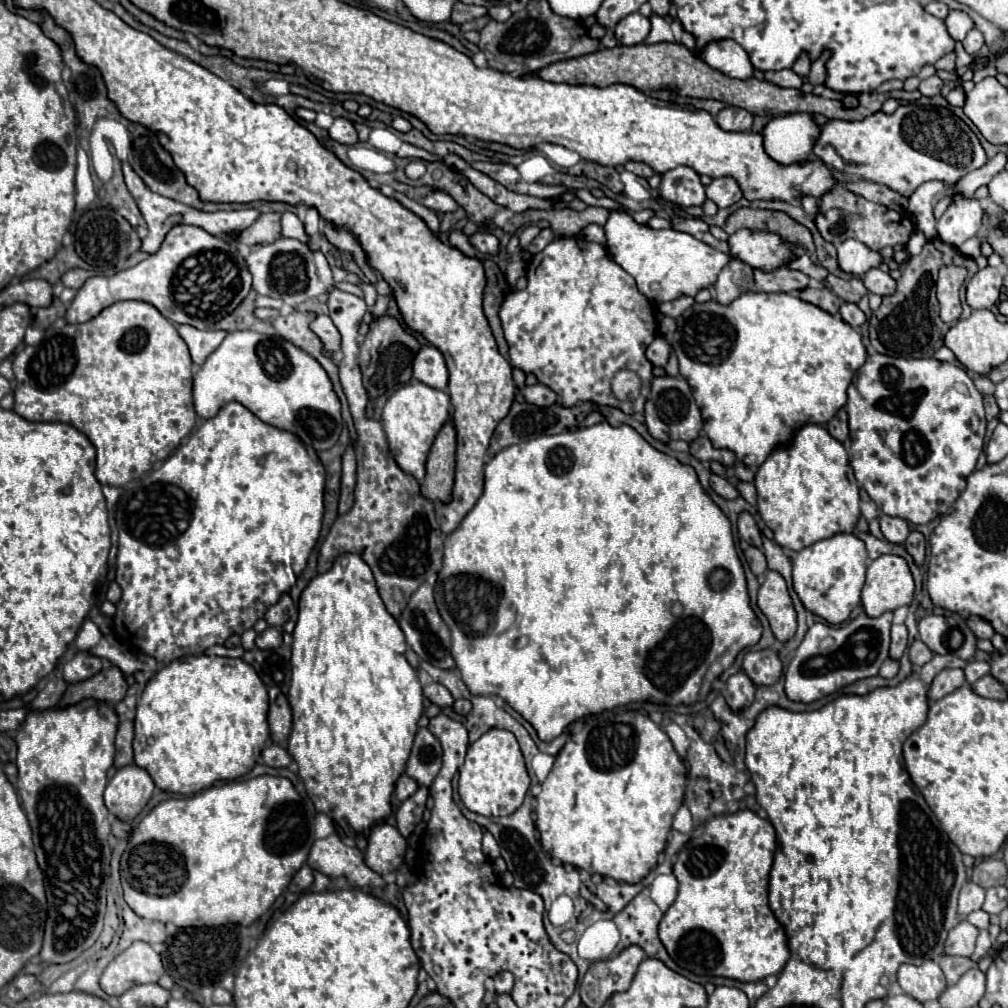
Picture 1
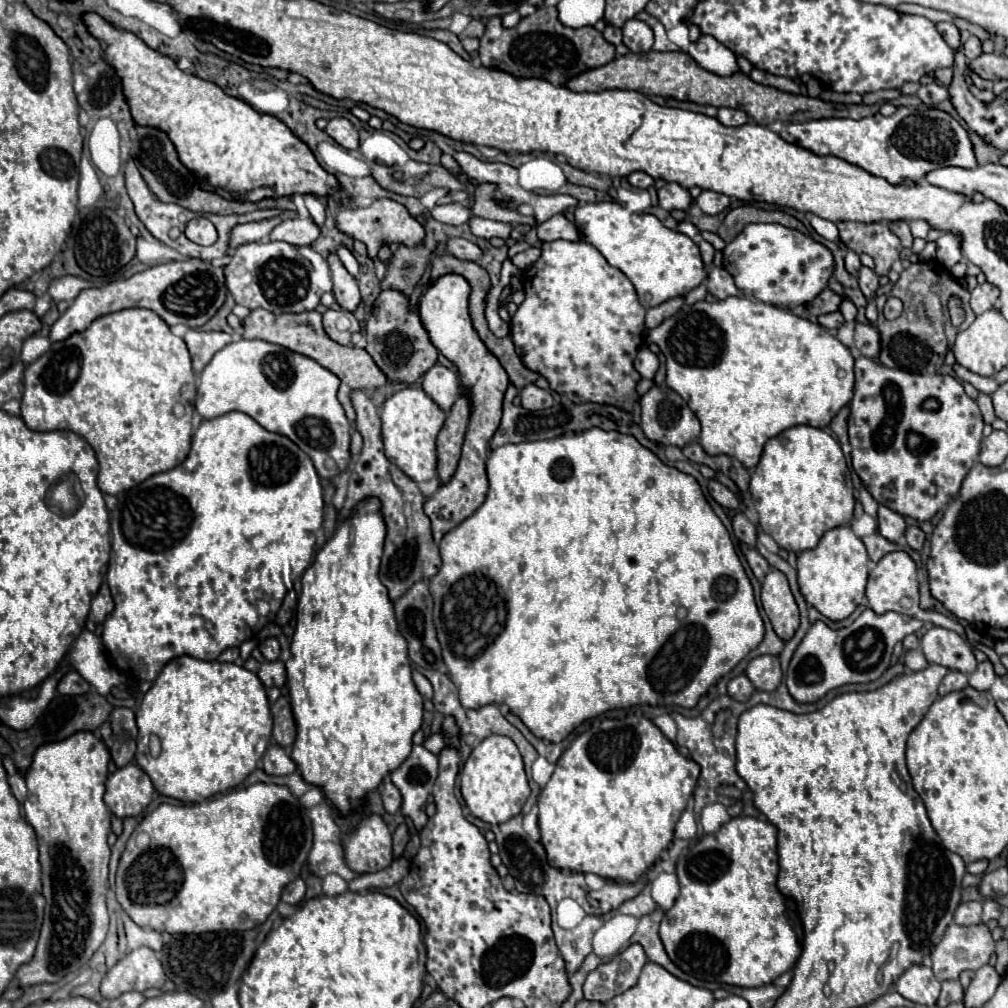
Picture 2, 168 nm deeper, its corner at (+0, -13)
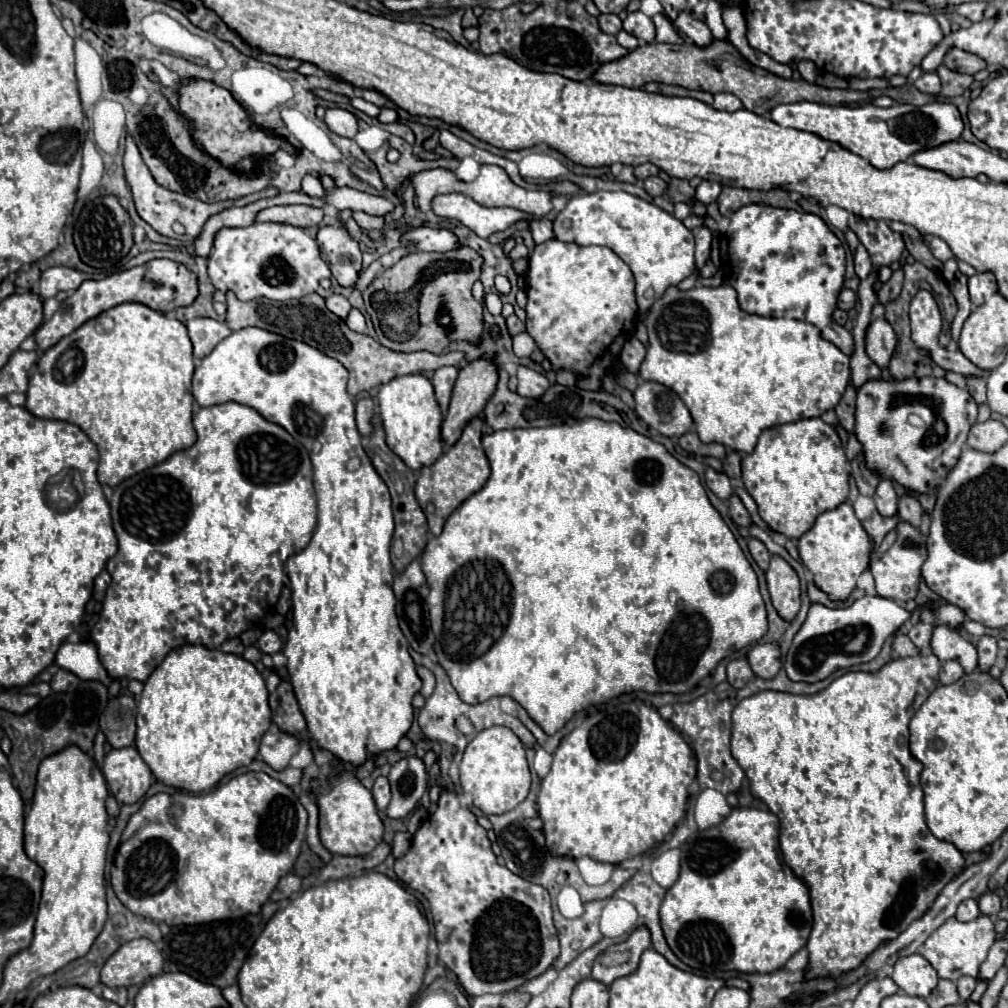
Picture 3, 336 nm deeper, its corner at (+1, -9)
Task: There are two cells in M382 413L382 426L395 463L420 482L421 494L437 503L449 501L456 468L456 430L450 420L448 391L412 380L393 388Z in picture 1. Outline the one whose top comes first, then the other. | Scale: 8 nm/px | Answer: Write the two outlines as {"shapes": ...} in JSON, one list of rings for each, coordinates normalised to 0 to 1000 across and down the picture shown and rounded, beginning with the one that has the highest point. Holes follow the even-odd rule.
{"shapes":[[[[409,377],[403,382],[390,385],[381,403],[378,418],[386,447],[396,464],[418,479],[422,475],[423,457],[428,441],[439,421],[447,414],[448,401],[445,390]]],[[[443,417],[434,430],[434,434],[428,441],[423,457],[422,475],[418,477],[417,484],[419,492],[434,499],[445,497],[448,482],[450,480],[452,464],[452,427],[448,417]]]]}

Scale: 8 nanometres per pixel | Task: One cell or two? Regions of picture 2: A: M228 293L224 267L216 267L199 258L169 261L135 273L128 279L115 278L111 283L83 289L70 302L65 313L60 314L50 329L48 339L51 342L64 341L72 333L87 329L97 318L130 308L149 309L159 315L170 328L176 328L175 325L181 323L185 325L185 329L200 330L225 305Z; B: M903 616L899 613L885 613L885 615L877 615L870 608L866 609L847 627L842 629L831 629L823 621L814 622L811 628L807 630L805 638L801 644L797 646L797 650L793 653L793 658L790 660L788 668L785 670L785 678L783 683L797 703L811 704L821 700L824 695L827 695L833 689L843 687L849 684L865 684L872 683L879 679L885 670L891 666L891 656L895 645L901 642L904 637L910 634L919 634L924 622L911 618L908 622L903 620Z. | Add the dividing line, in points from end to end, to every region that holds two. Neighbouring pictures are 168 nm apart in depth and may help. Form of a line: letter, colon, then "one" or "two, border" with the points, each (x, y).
A: one
B: one

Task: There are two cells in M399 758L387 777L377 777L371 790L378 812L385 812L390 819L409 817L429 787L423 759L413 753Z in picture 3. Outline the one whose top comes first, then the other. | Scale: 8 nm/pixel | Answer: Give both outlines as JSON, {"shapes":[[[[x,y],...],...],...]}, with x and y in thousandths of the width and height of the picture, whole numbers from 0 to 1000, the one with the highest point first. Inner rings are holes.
{"shapes":[[[[410,747],[399,749],[396,752],[399,753],[395,757],[392,755],[389,757],[390,760],[384,769],[388,781],[388,793],[387,798],[382,803],[382,809],[387,813],[406,811],[410,804],[416,800],[419,790],[426,781],[426,768],[423,765],[420,753],[413,751]]],[[[374,771],[371,775],[368,789],[371,791],[371,796],[375,806],[382,806],[383,801],[387,798],[388,781],[384,771]]]]}

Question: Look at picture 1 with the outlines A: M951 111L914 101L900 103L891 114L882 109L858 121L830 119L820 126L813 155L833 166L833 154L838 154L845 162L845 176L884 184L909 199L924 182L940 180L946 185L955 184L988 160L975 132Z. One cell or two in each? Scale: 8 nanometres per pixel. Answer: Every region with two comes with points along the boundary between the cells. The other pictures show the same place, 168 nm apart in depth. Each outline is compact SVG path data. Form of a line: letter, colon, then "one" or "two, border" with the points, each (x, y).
A: one

